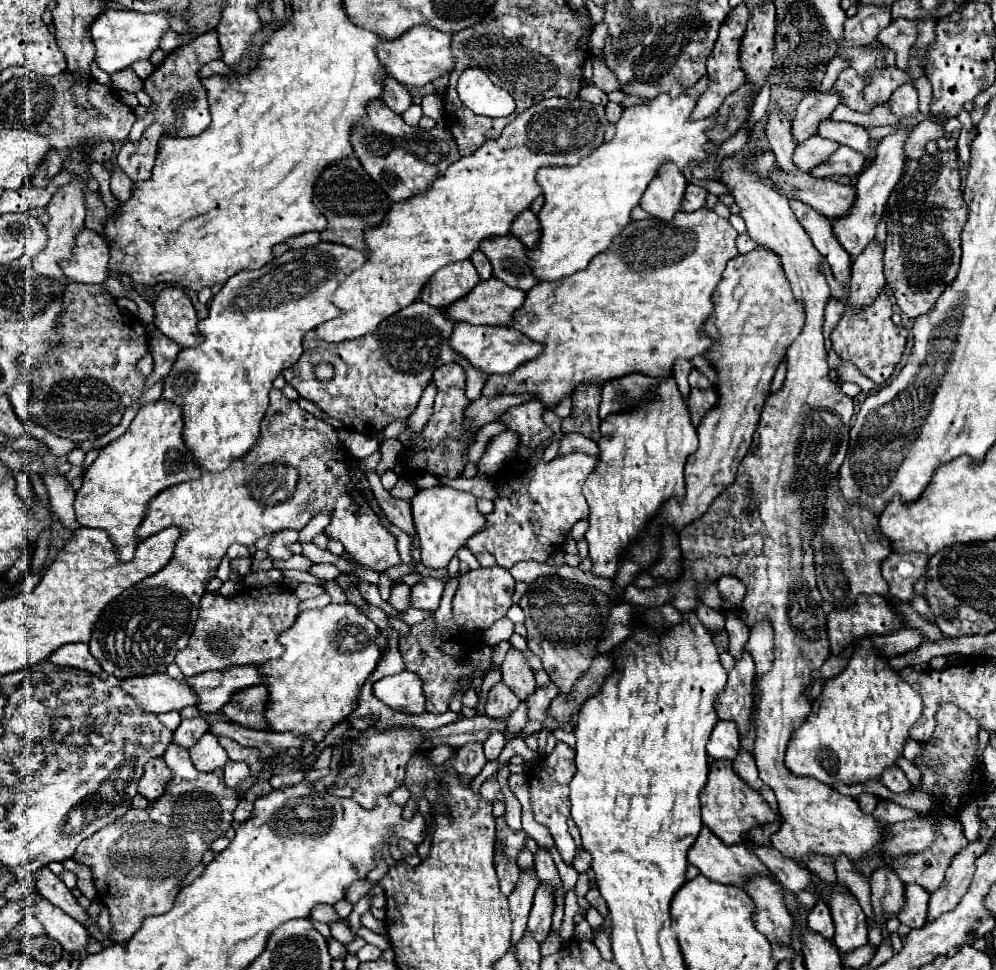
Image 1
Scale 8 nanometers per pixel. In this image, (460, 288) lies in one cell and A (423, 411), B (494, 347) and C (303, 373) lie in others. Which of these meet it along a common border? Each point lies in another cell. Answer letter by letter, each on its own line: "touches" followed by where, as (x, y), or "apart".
A: apart
B: apart
C: touches (430, 305)

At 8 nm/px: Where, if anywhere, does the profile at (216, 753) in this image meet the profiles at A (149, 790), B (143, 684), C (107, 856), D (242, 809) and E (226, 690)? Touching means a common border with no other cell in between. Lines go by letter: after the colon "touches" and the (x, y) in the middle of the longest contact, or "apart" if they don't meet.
A: apart
B: apart
C: touches (197, 768)
D: apart
E: apart

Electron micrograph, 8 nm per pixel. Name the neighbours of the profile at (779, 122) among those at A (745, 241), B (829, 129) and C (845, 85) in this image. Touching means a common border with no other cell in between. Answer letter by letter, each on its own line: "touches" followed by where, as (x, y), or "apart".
A: apart
B: apart
C: apart

